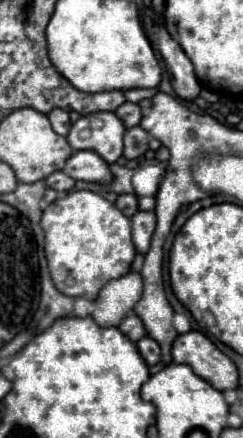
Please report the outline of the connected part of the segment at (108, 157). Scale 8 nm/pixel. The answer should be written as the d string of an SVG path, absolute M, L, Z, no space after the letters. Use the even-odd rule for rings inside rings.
M92 113L80 117L66 135L72 149L96 151L106 163L116 163L122 157L124 123L114 113Z

